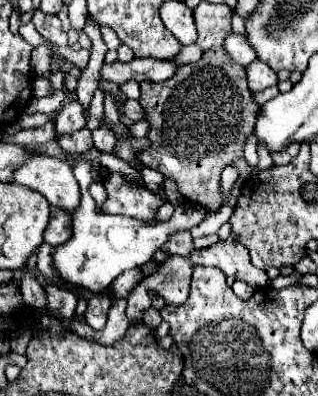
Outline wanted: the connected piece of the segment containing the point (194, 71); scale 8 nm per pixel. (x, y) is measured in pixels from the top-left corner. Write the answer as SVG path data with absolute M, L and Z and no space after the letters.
M212 47L204 53L198 63L182 65L176 71L172 81L164 81L164 85L152 85L150 81L140 85L138 103L144 109L144 117L150 123L148 139L150 147L140 151L136 157L142 165L160 171L164 177L172 179L178 185L180 195L194 205L202 205L208 211L218 211L220 197L220 173L228 163L234 163L244 153L244 141L250 133L254 133L254 123L258 117L258 105L252 99L252 93L246 83L246 69L238 65L222 47Z

